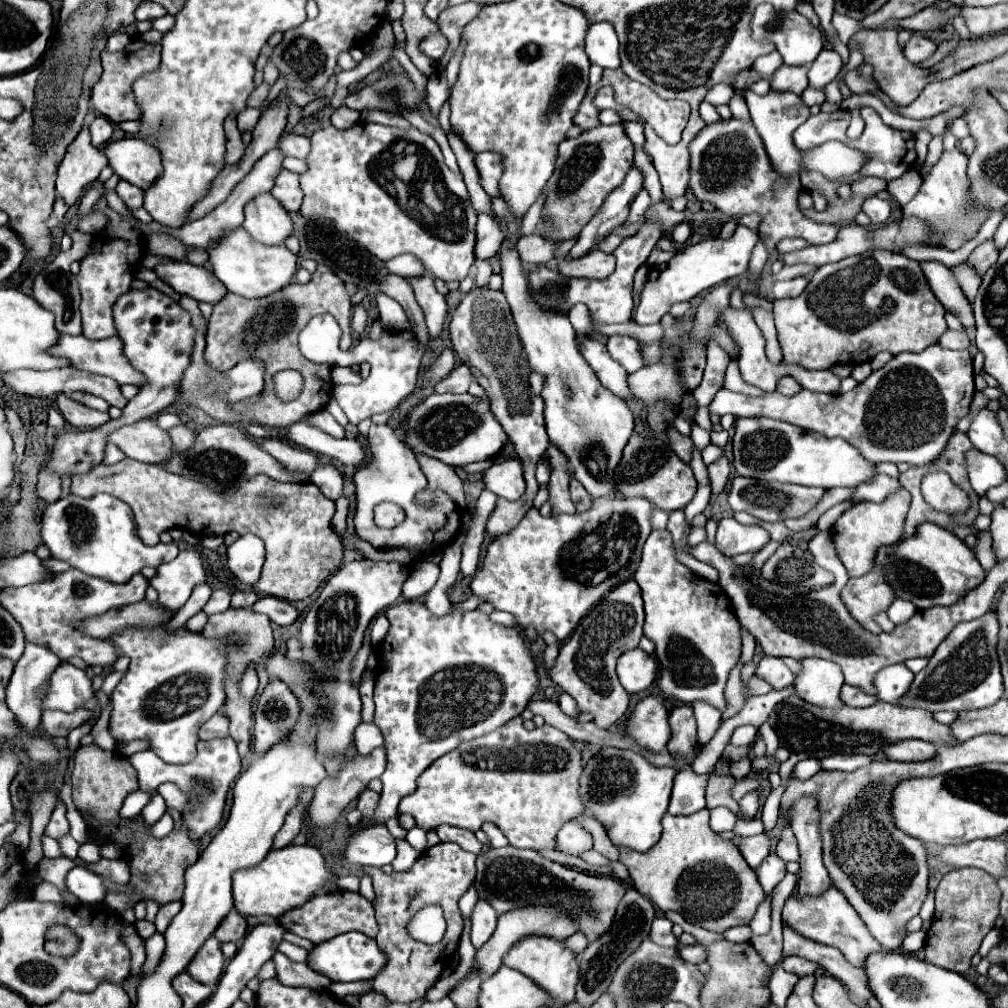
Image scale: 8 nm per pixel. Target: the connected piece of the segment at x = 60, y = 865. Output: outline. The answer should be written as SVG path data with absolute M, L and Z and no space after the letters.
M42 858L42 860L36 864L38 876L40 876L42 880L46 880L46 882L56 884L62 894L64 894L64 900L66 900L66 904L68 905L78 904L77 898L66 890L64 883L64 876L66 876L68 870L72 870L74 866L82 866L80 858L76 858L76 860L68 860L68 858L52 858L52 860L48 860L48 858Z

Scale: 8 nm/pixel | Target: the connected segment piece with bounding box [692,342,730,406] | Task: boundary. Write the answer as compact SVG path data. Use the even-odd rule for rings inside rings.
M708 342L708 362L706 362L706 370L704 370L704 378L700 382L700 386L692 392L698 406L708 406L714 398L714 394L722 388L724 382L724 368L730 362L728 354L720 348L718 342Z

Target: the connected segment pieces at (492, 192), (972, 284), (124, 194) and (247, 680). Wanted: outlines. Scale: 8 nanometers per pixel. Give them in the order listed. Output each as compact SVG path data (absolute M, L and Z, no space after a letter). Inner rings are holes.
M480 152L476 154L476 166L480 172L480 180L482 180L482 188L486 190L488 196L492 198L500 198L500 176L502 176L502 154L498 152Z
M966 260L966 262L958 264L958 266L954 266L954 268L952 268L952 274L954 274L958 286L962 288L964 296L972 302L972 298L976 296L976 292L978 292L978 288L980 288L980 282L982 282L982 278L980 278L978 272L974 270L974 266Z
M120 180L118 182L118 186L116 186L116 194L126 202L126 206L130 208L130 210L136 210L136 208L140 208L142 206L142 190L138 190L136 186L130 186L128 182L124 182L124 180Z
M250 664L250 666L246 668L244 678L242 678L242 692L244 692L244 696L246 696L248 700L252 700L254 694L256 694L256 690L258 690L258 676L256 676L256 670L254 670L254 668L256 668L256 666Z

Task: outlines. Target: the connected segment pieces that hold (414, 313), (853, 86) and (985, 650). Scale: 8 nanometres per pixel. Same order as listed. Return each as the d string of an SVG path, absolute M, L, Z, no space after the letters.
M388 274L384 276L384 280L380 282L380 290L388 296L392 296L394 300L398 300L412 324L412 330L414 334L418 336L418 340L428 348L428 332L424 328L424 314L420 312L420 306L414 298L414 292L412 292L412 286L400 278L400 276L394 276L394 274Z
M860 64L856 70L850 70L844 76L844 82L854 94L864 94L864 92L874 92L878 86L872 80L872 68L868 64Z
M986 612L984 616L958 624L946 640L936 648L928 666L914 678L908 696L900 706L922 708L928 712L938 710L978 710L996 704L1002 694L1002 674L996 656L996 614Z

